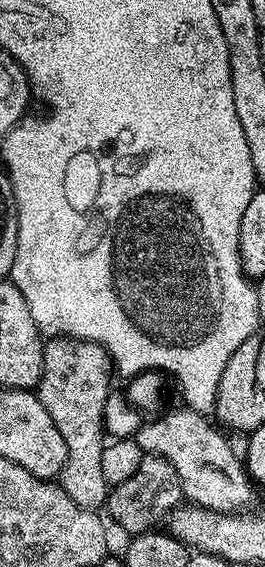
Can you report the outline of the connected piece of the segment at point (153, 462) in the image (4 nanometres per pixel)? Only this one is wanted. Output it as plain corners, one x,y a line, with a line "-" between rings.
146,455
142,459
138,471
126,479
126,483
118,483
108,490
106,502
107,516
116,520
120,529
125,529
128,535
137,533
150,533
157,528
156,525
165,520
174,509
180,508
185,500
182,483
178,479
178,471
164,457

